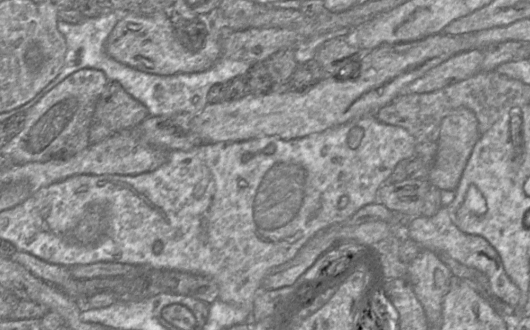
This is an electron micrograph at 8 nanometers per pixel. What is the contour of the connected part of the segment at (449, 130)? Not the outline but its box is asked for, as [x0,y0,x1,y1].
[428,108,480,191]

